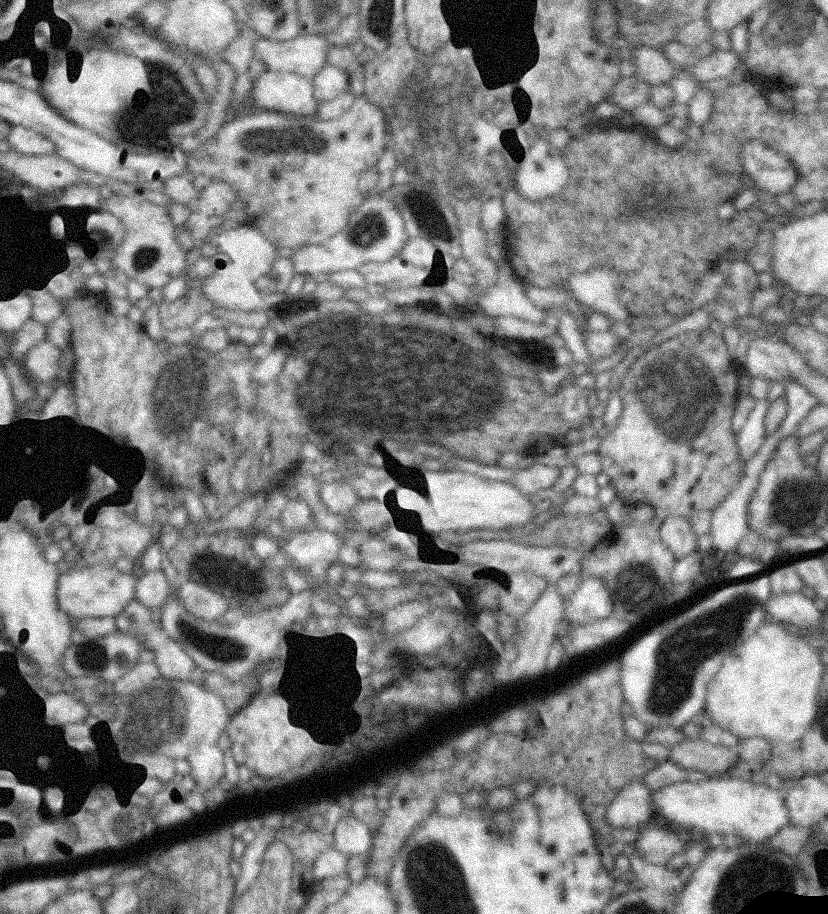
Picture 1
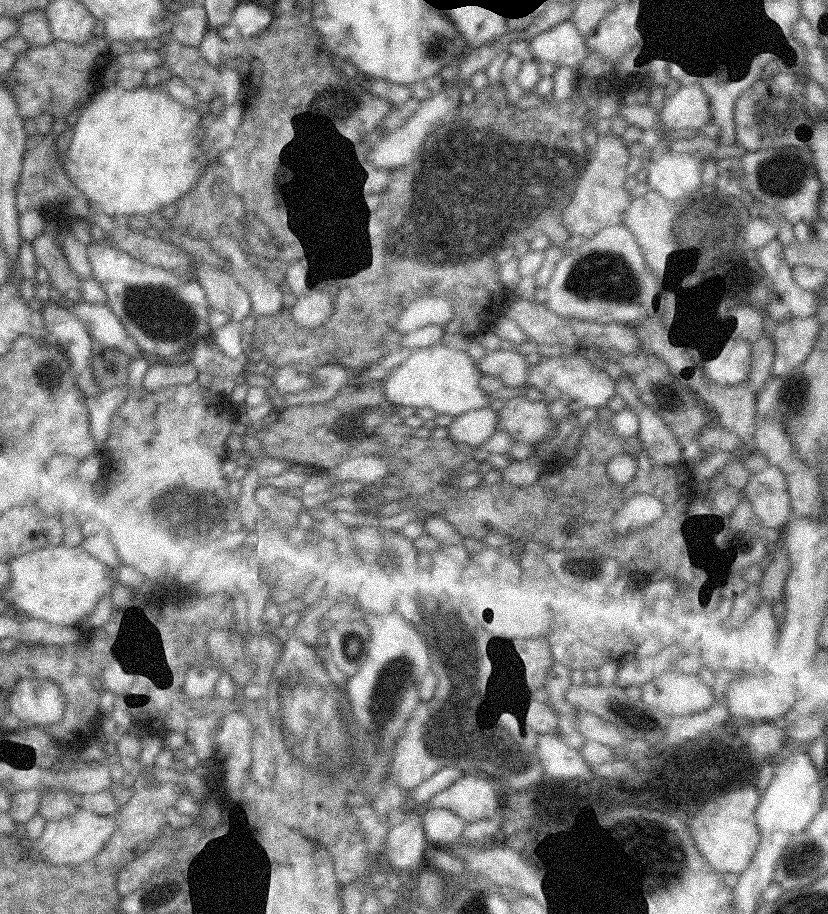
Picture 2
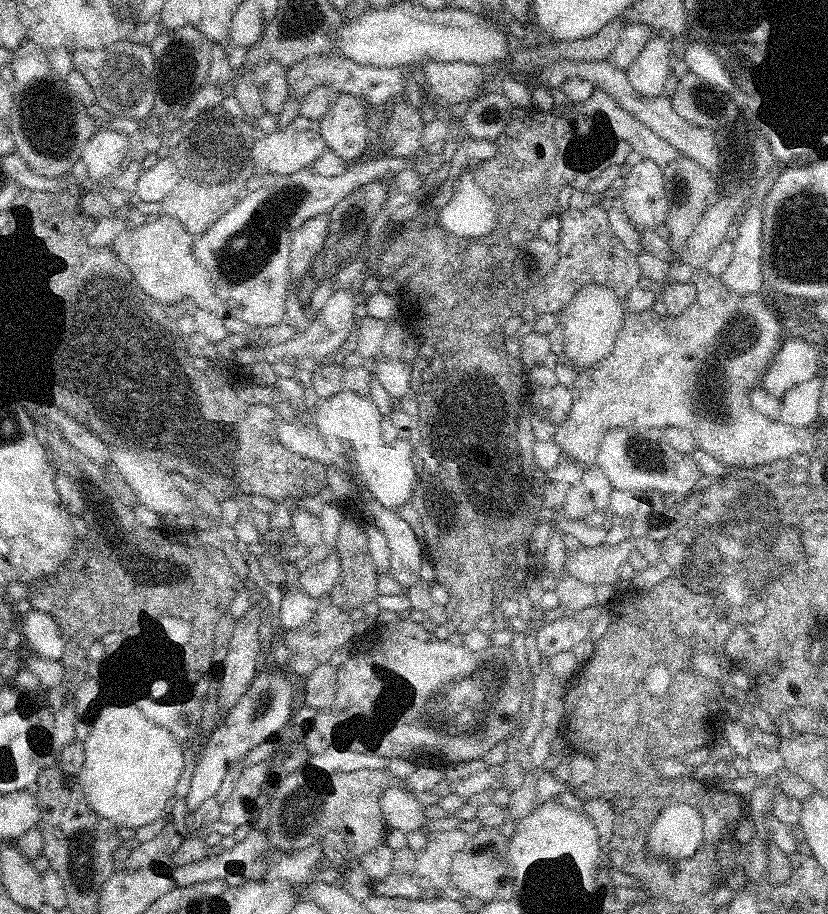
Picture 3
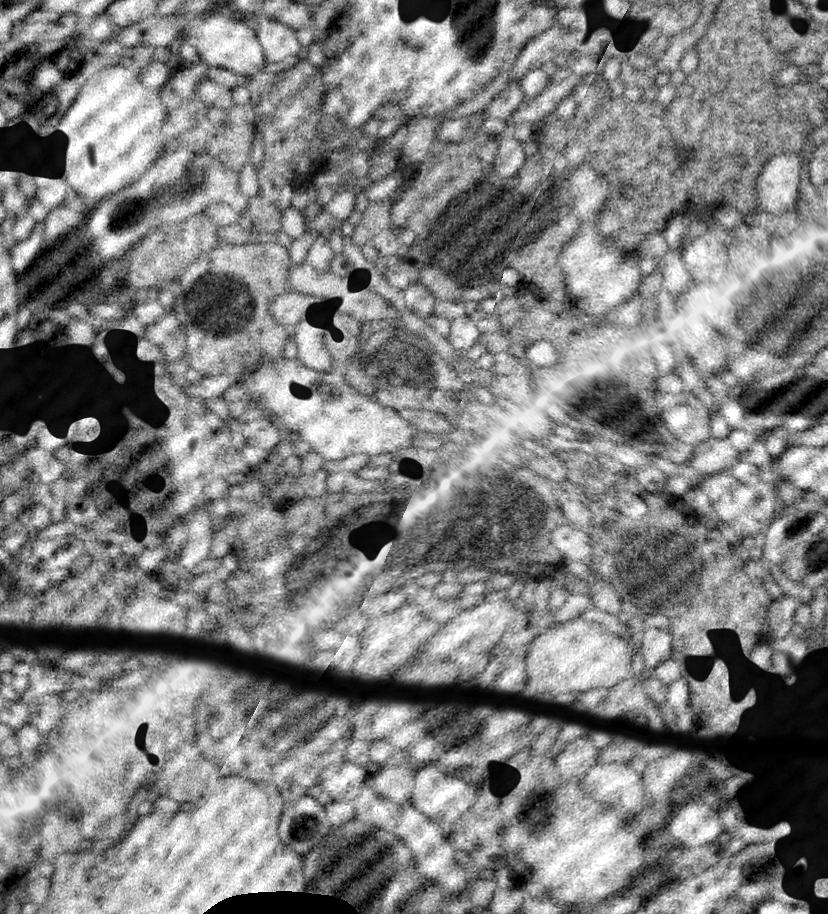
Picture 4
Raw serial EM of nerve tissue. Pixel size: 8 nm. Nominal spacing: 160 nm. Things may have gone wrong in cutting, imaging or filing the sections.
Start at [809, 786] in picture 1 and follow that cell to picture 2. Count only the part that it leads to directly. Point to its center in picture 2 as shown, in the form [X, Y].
[70, 23]

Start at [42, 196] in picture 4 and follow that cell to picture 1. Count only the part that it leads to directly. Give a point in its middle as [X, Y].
[795, 607]

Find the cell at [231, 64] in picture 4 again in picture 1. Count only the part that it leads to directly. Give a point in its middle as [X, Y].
[720, 805]

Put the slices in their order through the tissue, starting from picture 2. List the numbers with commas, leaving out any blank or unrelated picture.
2, 3, 1, 4

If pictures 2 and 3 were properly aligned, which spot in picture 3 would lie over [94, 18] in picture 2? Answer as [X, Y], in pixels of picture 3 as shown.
[6, 792]

